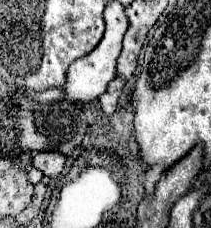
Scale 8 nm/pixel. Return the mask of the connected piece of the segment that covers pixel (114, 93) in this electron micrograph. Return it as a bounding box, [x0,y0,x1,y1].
[100,77,126,115]

